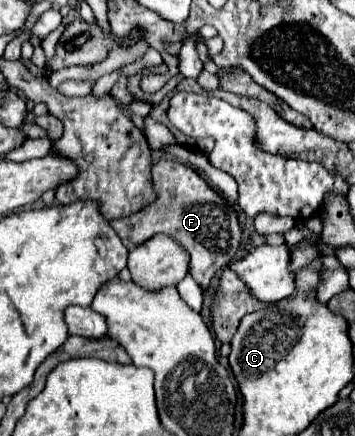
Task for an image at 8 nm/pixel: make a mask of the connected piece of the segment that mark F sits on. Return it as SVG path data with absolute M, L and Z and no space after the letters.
M175 158L159 160L151 166L153 190L157 198L143 210L111 222L127 250L143 244L155 234L169 234L191 256L191 272L201 288L207 288L213 276L231 264L241 240L241 228L235 210L191 168Z

